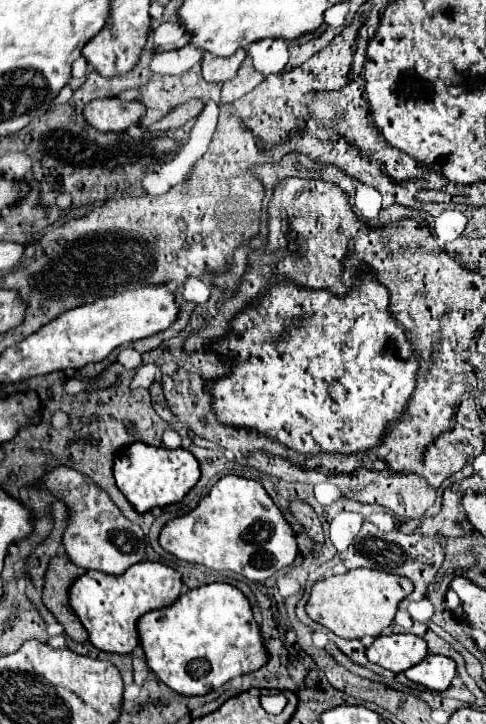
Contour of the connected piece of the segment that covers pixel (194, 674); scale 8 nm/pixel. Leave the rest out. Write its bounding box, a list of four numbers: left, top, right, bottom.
[138,584,266,696]

